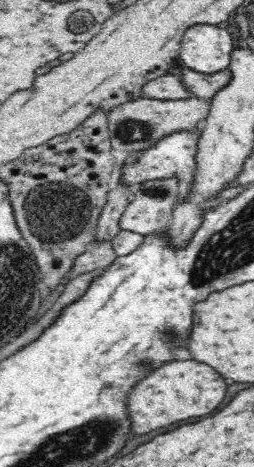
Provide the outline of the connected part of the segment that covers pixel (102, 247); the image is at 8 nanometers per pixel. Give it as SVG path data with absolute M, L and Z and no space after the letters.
M109 240L90 242L86 251L74 258L69 279L78 277L80 274L87 274L95 269L105 269L117 257Z

